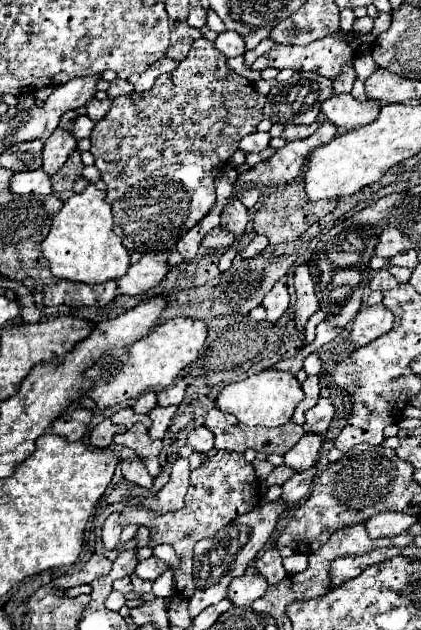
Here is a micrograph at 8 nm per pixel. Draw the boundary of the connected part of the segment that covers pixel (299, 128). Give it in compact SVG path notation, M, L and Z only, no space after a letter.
M315 121L311 125L285 125L281 137L287 141L295 141L295 139L305 139L309 135L313 135L319 127L323 125L323 121Z

